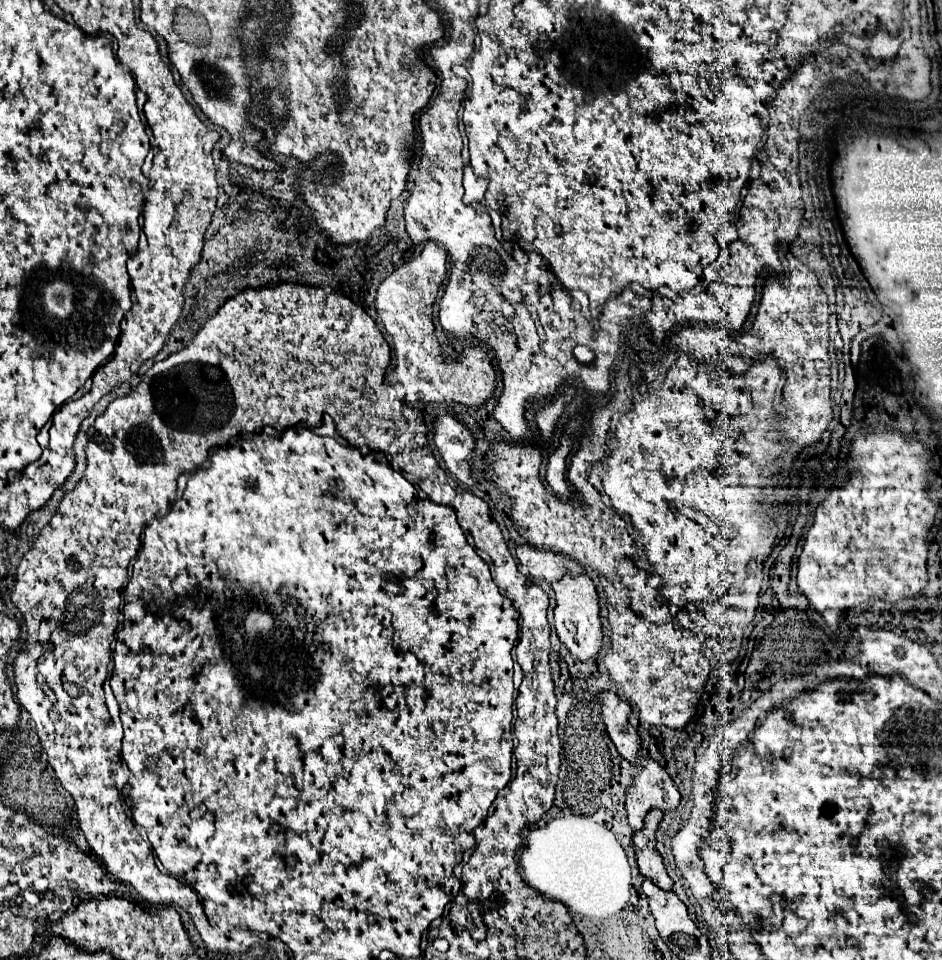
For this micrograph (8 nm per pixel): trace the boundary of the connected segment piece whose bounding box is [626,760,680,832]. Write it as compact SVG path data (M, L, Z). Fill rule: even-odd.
M648 760L640 774L634 778L634 784L628 788L628 796L626 796L626 810L628 810L628 824L638 832L640 828L644 828L644 816L652 810L652 808L660 808L662 812L672 812L676 810L680 804L680 792L674 786L672 778L668 776L668 772L654 760Z

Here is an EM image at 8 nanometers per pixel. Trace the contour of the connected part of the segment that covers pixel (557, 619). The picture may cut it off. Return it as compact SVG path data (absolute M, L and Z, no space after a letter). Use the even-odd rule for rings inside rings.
M564 576L564 580L552 584L556 592L556 608L554 608L554 628L560 642L572 652L574 658L586 662L596 658L600 648L604 646L604 632L600 622L600 606L598 606L598 592L588 576L572 578Z

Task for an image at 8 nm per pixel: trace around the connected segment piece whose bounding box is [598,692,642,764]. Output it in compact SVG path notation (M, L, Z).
M602 692L598 698L602 702L602 720L608 728L612 742L616 744L616 750L630 764L636 764L640 746L642 746L642 738L638 730L628 722L628 716L632 712L630 704L620 700L612 692Z

